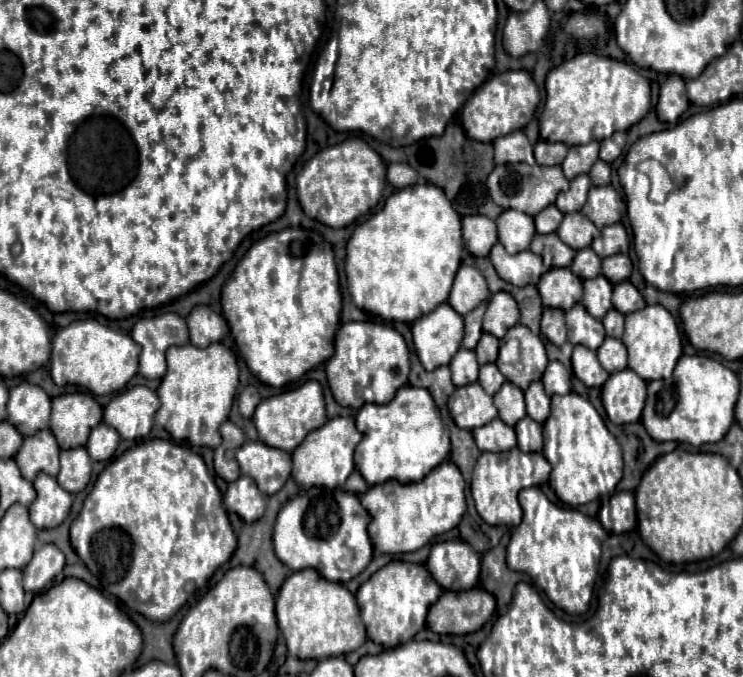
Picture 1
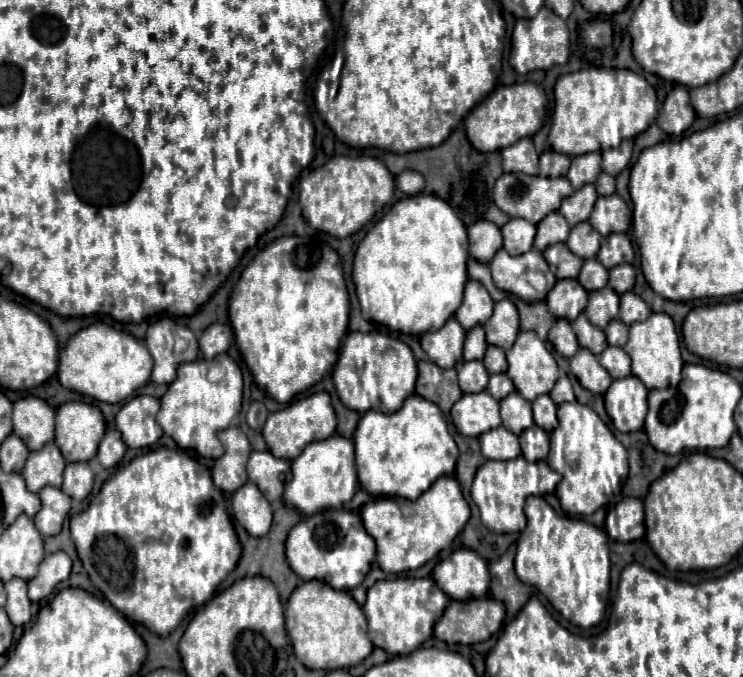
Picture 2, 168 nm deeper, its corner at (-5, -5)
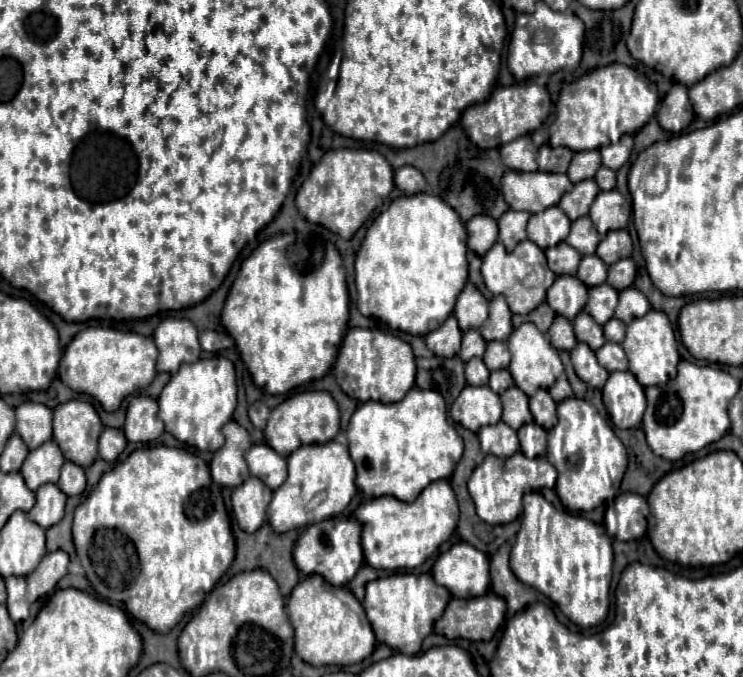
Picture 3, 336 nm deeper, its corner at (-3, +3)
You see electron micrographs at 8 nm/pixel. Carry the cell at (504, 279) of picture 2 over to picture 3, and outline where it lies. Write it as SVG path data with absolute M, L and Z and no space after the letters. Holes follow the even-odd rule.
M524 240L520 242L514 252L506 252L506 248L502 248L502 242L496 242L490 252L482 258L482 276L484 276L484 282L486 282L486 288L492 292L492 294L502 294L506 296L508 300L508 306L514 314L526 314L526 312L532 312L538 304L544 302L546 298L546 290L550 288L550 284L554 282L554 272L550 272L546 268L546 258L544 258L544 252L530 240ZM532 264L540 264L544 266L544 272L546 272L546 280L540 284L540 286L526 286L526 278L528 274L532 272Z

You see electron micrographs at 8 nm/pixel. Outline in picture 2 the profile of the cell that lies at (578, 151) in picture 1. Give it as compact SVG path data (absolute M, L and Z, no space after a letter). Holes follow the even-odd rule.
M590 152L590 154L584 154L584 156L572 158L572 166L570 166L566 178L578 190L584 184L594 184L600 170L602 170L600 168L600 152Z

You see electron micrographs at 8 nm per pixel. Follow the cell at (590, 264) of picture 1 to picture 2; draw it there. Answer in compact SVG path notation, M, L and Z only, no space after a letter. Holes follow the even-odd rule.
M584 260L584 266L578 274L578 282L584 286L584 290L592 292L592 290L600 290L608 284L608 270L596 260Z

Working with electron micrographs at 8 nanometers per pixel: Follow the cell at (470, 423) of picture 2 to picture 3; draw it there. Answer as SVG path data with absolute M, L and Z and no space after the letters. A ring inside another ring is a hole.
M466 386L450 408L452 420L478 432L486 424L496 424L502 416L500 398L488 386Z

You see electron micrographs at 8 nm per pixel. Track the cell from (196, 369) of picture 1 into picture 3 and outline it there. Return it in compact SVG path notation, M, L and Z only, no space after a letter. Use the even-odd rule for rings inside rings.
M212 356L194 364L182 364L158 398L158 418L180 442L198 450L216 452L224 444L220 428L232 418L236 408L236 390L234 364L226 356Z

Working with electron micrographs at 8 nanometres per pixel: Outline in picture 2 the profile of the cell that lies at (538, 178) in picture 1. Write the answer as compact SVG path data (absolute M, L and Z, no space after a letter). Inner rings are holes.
M502 174L496 180L494 200L500 210L504 210L510 218L524 218L532 224L538 224L544 216L560 208L562 198L574 192L568 178L542 178L542 176L528 176L528 174Z

